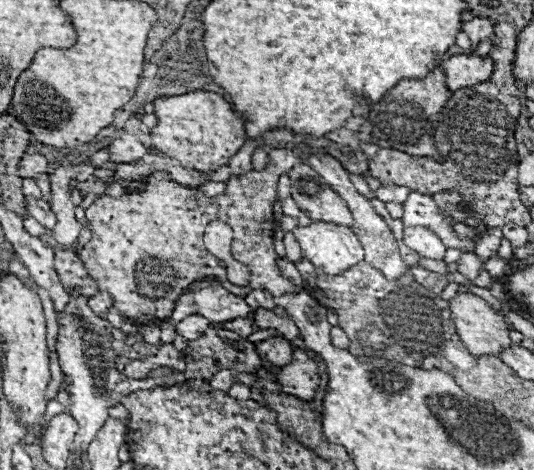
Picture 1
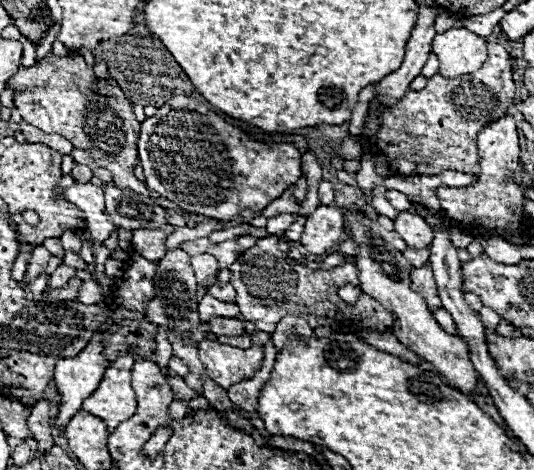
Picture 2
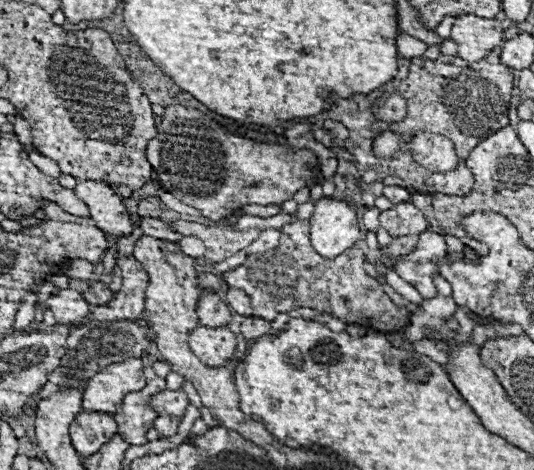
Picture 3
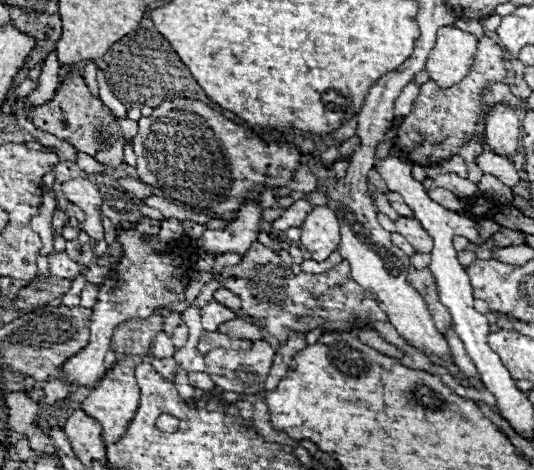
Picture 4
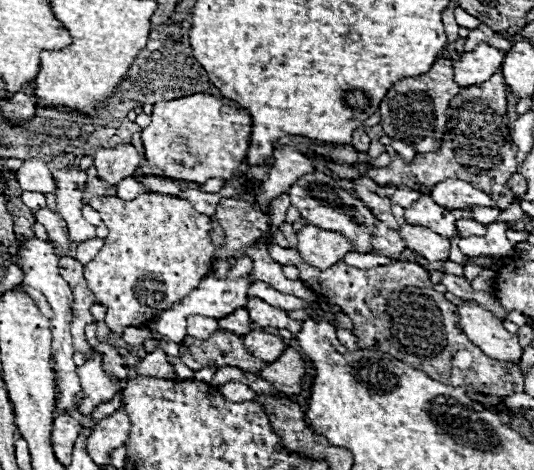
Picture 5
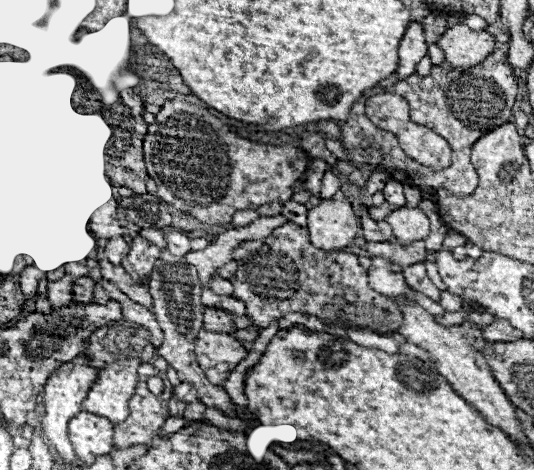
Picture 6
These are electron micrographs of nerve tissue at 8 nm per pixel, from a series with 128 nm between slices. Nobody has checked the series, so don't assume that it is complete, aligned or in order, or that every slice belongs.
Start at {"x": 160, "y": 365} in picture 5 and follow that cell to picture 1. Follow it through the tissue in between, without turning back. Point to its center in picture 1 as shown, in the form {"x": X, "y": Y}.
{"x": 151, "y": 332}

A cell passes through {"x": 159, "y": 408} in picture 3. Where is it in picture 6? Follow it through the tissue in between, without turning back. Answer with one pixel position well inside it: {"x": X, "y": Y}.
{"x": 185, "y": 392}

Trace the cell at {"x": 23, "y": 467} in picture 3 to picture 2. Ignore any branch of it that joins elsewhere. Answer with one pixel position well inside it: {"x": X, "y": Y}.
{"x": 22, "y": 454}

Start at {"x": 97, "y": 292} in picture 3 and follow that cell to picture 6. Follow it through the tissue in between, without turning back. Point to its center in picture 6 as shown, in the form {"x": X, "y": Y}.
{"x": 83, "y": 289}

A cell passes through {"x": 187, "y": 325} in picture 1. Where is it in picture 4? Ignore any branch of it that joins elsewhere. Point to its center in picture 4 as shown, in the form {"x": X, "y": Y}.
{"x": 213, "y": 315}

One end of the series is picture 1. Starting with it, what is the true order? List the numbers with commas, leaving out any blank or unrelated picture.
1, 5, 4, 2, 6, 3

